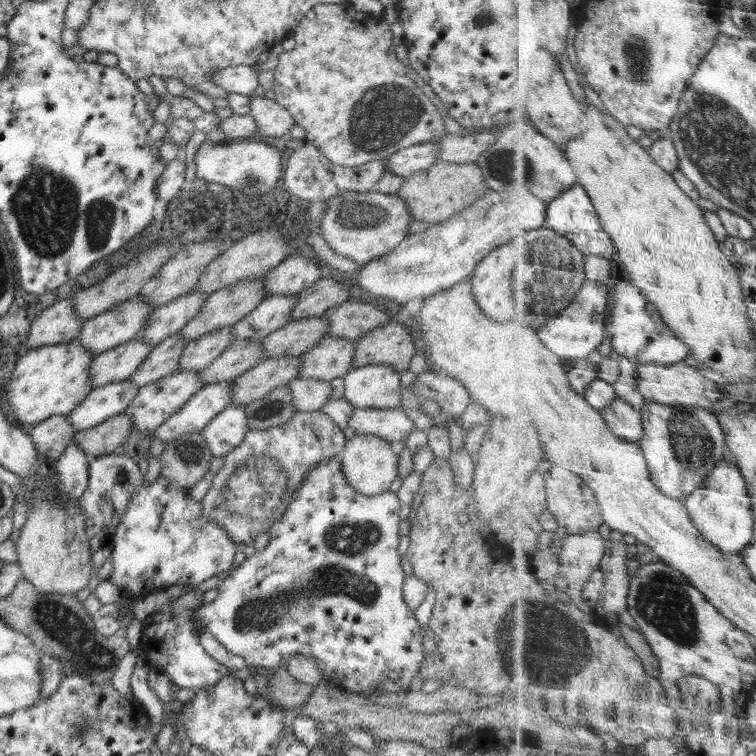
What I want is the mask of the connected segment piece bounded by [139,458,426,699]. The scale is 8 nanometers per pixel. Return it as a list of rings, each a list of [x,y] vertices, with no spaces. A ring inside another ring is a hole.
[[[337,458],[320,461],[318,468],[312,468],[308,472],[308,476],[302,480],[302,486],[292,491],[288,510],[284,512],[280,520],[277,520],[269,528],[268,536],[270,537],[270,542],[268,542],[268,546],[264,550],[258,550],[250,558],[246,558],[240,565],[232,566],[225,575],[222,575],[218,595],[211,603],[202,603],[198,607],[188,606],[180,610],[177,606],[173,606],[174,601],[171,601],[162,606],[161,610],[146,617],[142,622],[145,631],[140,641],[139,651],[147,659],[150,666],[153,665],[164,671],[164,674],[167,673],[169,679],[180,689],[198,690],[210,687],[216,684],[222,677],[231,673],[228,667],[208,656],[204,647],[200,644],[199,634],[206,631],[230,652],[244,658],[248,666],[260,674],[278,668],[282,659],[288,662],[289,658],[294,656],[294,654],[303,654],[310,655],[316,661],[316,666],[323,672],[324,678],[332,681],[336,687],[346,692],[358,694],[362,698],[369,699],[376,691],[378,693],[383,691],[392,692],[398,695],[400,692],[412,690],[410,682],[424,664],[426,654],[423,651],[423,637],[420,635],[420,625],[416,617],[414,617],[414,610],[403,599],[405,574],[402,565],[400,565],[401,556],[397,550],[401,540],[398,535],[398,528],[400,528],[400,516],[398,514],[401,505],[397,494],[391,491],[382,492],[374,496],[366,496],[356,492],[348,484],[348,480],[344,478]]]

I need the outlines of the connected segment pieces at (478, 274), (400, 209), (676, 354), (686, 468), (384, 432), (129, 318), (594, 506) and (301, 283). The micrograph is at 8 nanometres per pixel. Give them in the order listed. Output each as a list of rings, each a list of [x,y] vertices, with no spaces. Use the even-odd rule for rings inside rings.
[[[545,226],[526,237],[517,234],[494,248],[476,265],[468,281],[477,305],[486,316],[498,322],[528,322],[538,331],[576,300],[587,279],[587,255],[568,240],[568,235]],[[514,286],[530,288],[514,290]],[[528,312],[536,312],[536,316],[528,316]]]
[[[376,190],[370,192],[346,191],[329,199],[327,205],[327,210],[317,222],[318,232],[336,254],[349,258],[360,265],[380,258],[388,254],[393,248],[396,248],[409,235],[408,224],[414,219],[410,216],[404,201],[400,197],[396,196],[396,194],[389,195]]]
[[[629,280],[613,281],[613,294],[609,303],[611,319],[607,321],[608,334],[612,336],[612,346],[617,356],[630,357],[641,365],[648,363],[676,364],[691,355],[690,345],[670,328],[661,316],[660,309],[645,294],[643,289]]]
[[[648,402],[643,416],[646,435],[641,441],[644,453],[647,455],[649,468],[651,469],[652,480],[662,489],[664,494],[675,499],[686,500],[693,492],[704,488],[711,478],[716,466],[720,466],[720,461],[728,459],[732,464],[736,463],[735,455],[731,446],[728,445],[727,433],[720,423],[718,415],[711,410],[701,407],[668,405],[656,402]]]
[[[353,408],[348,427],[356,435],[372,434],[382,440],[405,443],[411,432],[415,430],[410,418],[400,410],[378,408]]]
[[[142,296],[129,298],[83,321],[76,339],[96,356],[137,338],[153,309]]]
[[[549,466],[542,471],[547,482],[547,494],[549,508],[558,518],[562,527],[567,529],[568,534],[586,534],[599,531],[606,523],[597,494],[578,474],[563,469],[562,467]]]
[[[301,254],[285,257],[264,277],[265,291],[268,295],[298,295],[299,292],[310,288],[318,279],[327,273],[319,269],[312,259]]]

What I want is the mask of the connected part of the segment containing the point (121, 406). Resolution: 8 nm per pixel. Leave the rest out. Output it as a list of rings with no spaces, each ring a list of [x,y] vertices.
[[[130,379],[93,388],[67,417],[69,423],[75,431],[87,430],[124,413],[138,389]]]

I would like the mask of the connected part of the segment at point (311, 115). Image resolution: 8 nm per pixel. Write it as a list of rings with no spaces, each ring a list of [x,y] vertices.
[[[349,2],[342,4],[316,4],[310,12],[304,15],[304,18],[293,30],[292,37],[295,39],[295,47],[278,55],[278,66],[274,68],[272,87],[275,94],[274,100],[286,107],[286,110],[293,116],[295,124],[306,130],[303,142],[309,142],[319,148],[320,152],[330,162],[338,166],[355,167],[371,160],[385,160],[401,148],[406,148],[413,144],[436,142],[453,128],[440,116],[438,108],[428,99],[428,96],[424,95],[416,83],[406,76],[406,66],[398,58],[394,58],[392,31],[389,30],[389,25],[384,21],[384,12],[377,17],[368,13],[358,12]]]

